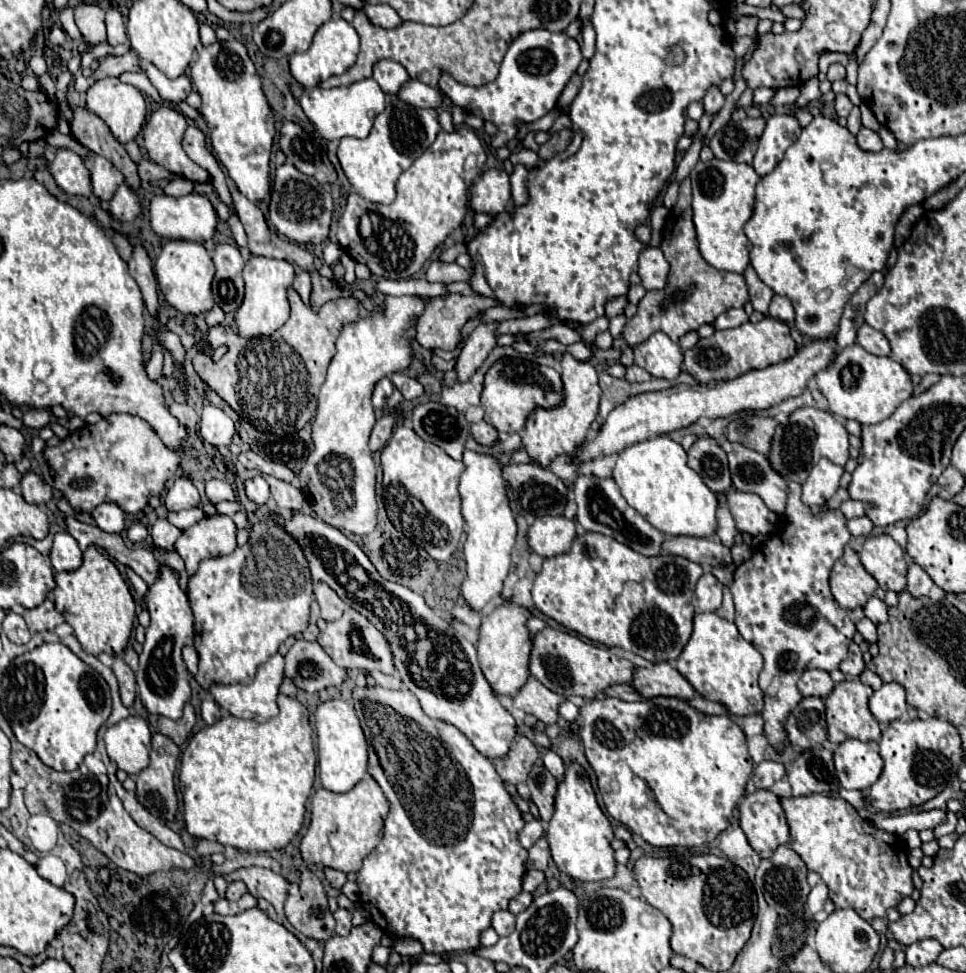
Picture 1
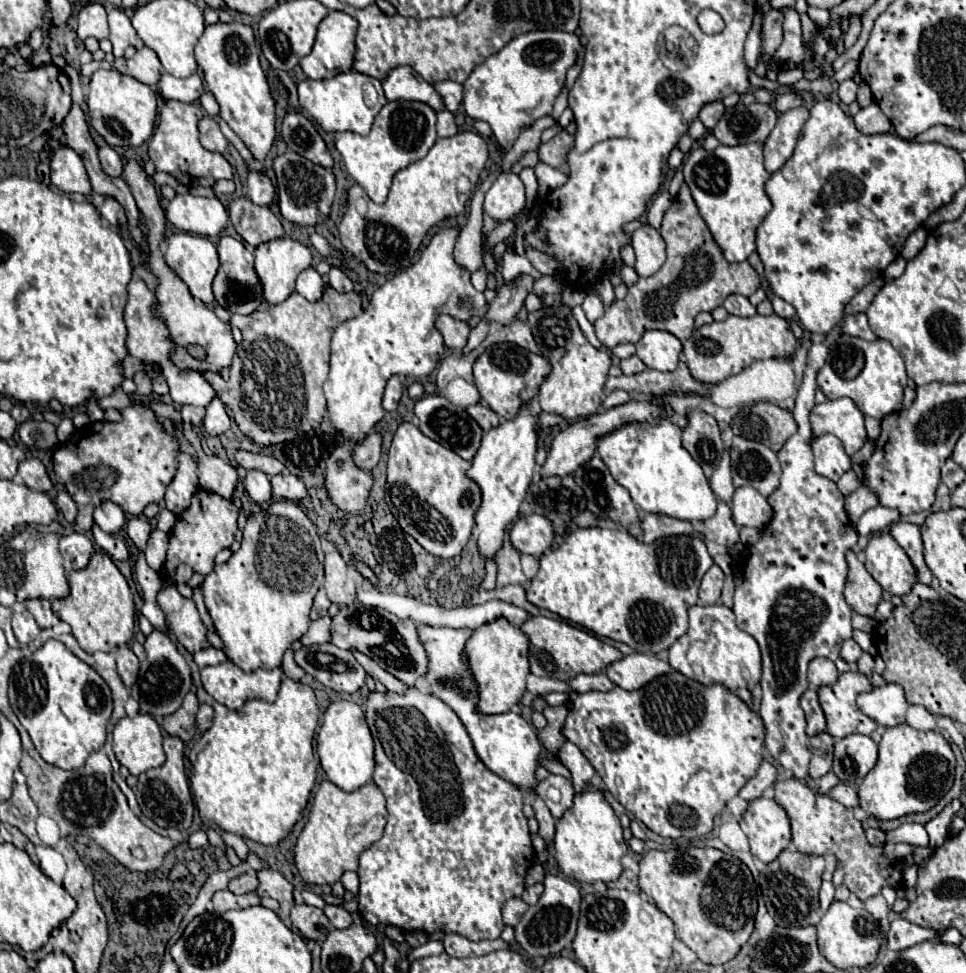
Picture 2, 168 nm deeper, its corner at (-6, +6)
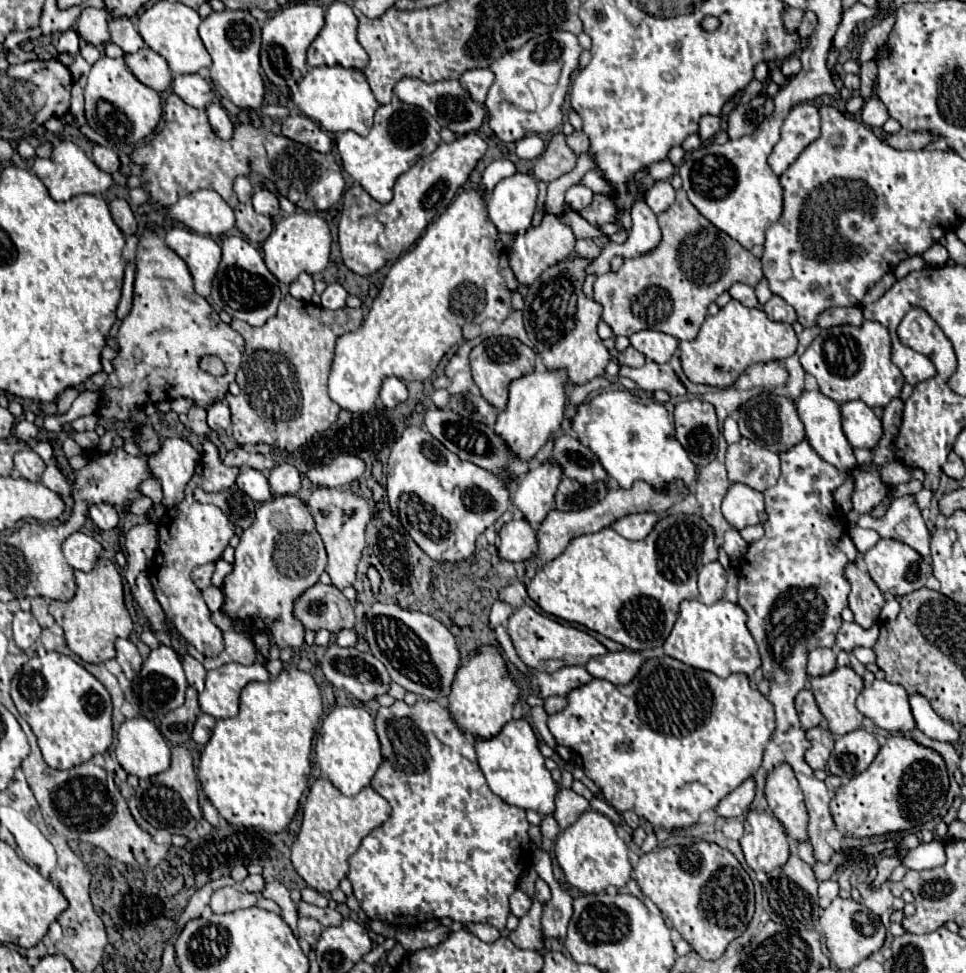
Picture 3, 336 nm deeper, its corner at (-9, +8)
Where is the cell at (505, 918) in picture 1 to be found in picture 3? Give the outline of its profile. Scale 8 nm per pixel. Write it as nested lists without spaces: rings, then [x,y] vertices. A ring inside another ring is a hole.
[[[520,888],[510,896],[510,912],[514,916],[518,916],[518,918],[522,918],[528,912],[530,904],[532,904],[530,902],[530,896],[524,890],[520,890]]]

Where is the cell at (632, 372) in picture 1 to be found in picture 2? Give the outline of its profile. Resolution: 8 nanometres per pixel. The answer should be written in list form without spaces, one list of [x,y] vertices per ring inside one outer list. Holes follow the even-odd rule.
[[[629,356],[625,360],[621,360],[621,370],[623,374],[637,374],[637,372],[643,372],[647,366],[637,358],[637,356]]]

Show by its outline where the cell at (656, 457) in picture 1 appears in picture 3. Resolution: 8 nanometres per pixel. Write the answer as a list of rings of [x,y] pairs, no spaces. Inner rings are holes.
[[[628,390],[602,392],[588,404],[578,406],[572,428],[576,430],[578,440],[600,458],[604,470],[620,488],[630,488],[636,480],[644,480],[656,490],[666,490],[674,480],[680,480],[690,488],[690,484],[698,480],[696,464],[676,440],[670,412],[658,402],[638,398]]]

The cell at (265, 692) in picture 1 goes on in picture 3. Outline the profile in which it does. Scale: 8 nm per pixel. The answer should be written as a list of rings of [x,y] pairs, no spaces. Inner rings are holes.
[[[236,662],[224,664],[206,674],[206,688],[200,694],[198,702],[202,712],[214,718],[232,718],[238,714],[240,692],[250,682],[270,682],[272,674],[264,664],[254,662],[242,666]]]

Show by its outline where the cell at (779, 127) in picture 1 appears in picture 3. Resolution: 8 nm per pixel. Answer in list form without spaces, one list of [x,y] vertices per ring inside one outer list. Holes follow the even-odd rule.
[[[796,104],[782,124],[782,134],[778,144],[768,156],[768,164],[774,174],[782,174],[798,154],[820,136],[820,114],[812,104]]]

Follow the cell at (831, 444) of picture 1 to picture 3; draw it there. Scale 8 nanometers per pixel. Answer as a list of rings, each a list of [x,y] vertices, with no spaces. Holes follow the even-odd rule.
[[[862,400],[840,406],[842,430],[852,448],[874,448],[882,438],[882,422]]]

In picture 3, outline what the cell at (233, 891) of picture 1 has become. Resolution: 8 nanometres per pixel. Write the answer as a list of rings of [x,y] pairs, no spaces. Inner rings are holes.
[[[246,876],[246,880],[240,882],[240,890],[260,894],[264,890],[264,878],[262,876]]]

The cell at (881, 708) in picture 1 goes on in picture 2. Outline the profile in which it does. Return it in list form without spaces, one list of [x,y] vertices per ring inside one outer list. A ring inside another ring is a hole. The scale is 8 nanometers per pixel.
[[[883,684],[871,692],[857,696],[859,710],[881,726],[899,726],[905,722],[909,708],[905,692],[899,684]]]

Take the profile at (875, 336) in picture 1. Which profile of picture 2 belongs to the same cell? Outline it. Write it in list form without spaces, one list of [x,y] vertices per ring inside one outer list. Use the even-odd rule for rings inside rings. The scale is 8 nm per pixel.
[[[849,314],[849,316],[845,316],[841,320],[841,330],[843,330],[843,334],[857,336],[857,338],[863,338],[863,340],[875,340],[877,338],[871,332],[865,314]]]

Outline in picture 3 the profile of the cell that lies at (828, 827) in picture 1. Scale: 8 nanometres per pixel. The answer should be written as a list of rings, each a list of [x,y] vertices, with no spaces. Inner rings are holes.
[[[788,764],[776,766],[766,780],[766,798],[770,812],[782,822],[786,834],[796,842],[808,840],[808,810],[802,788]]]

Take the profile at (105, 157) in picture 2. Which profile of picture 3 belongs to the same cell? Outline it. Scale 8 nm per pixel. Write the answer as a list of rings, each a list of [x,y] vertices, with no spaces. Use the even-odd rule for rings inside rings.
[[[94,146],[94,162],[100,170],[108,172],[108,174],[114,174],[120,170],[120,160],[116,156],[116,152],[112,152],[110,148],[104,148],[104,146]]]

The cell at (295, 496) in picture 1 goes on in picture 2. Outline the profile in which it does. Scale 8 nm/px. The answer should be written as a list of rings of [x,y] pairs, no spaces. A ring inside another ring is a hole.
[[[277,474],[271,478],[271,486],[273,486],[273,498],[285,498],[285,500],[301,500],[303,496],[307,496],[305,484],[293,476],[293,474]]]

